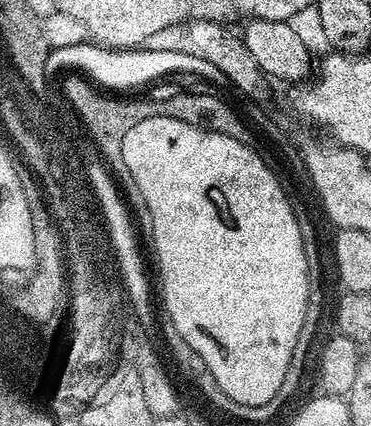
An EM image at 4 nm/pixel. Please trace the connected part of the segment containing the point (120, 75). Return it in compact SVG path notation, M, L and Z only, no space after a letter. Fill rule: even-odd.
M95 42L60 46L55 48L48 56L47 71L54 74L54 72L60 72L64 68L79 70L89 79L95 80L97 85L105 89L116 88L118 92L128 92L131 91L128 90L130 88L138 88L152 80L158 80L162 76L170 76L172 74L192 74L223 87L228 84L227 77L222 74L221 70L211 64L211 62L194 56L189 50L172 50L170 48L148 49L114 49Z

